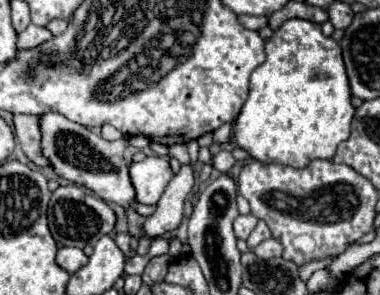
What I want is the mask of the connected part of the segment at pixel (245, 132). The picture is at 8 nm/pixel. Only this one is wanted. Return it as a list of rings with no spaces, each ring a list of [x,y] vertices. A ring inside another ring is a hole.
[[[287,20],[265,42],[267,60],[253,70],[249,80],[249,98],[243,104],[239,116],[233,122],[235,142],[259,162],[277,162],[293,168],[303,168],[311,160],[331,160],[339,142],[349,138],[351,118],[355,108],[351,106],[351,88],[345,74],[341,46],[323,36],[321,26],[309,20]]]

